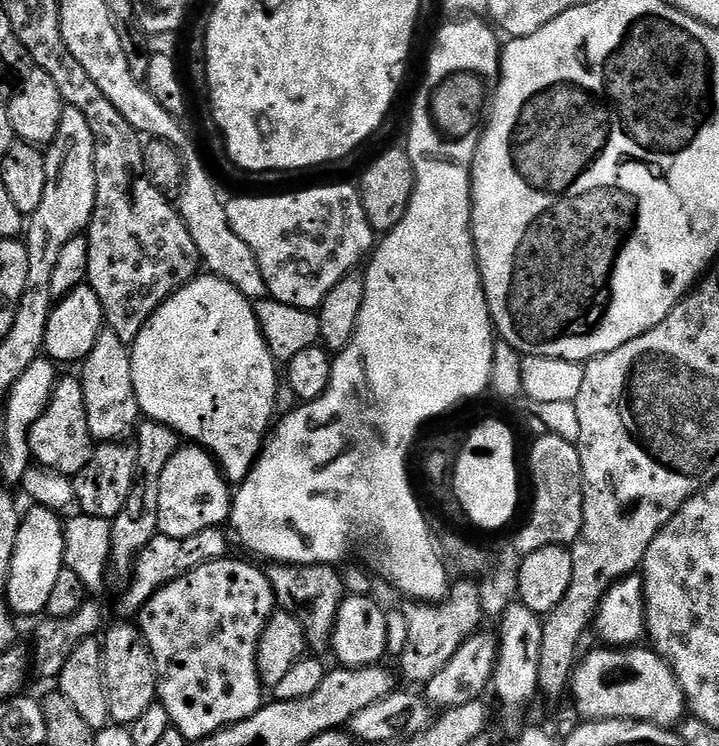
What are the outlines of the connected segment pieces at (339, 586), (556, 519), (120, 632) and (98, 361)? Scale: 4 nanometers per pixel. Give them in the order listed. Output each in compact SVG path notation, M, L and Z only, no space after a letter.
M278 563L268 568L267 574L279 611L295 612L304 627L309 649L316 654L327 653L332 643L336 615L346 595L343 575L335 567L326 564Z
M541 434L532 444L528 452L528 472L532 475L532 488L536 493L532 496L532 513L524 524L524 529L516 536L516 548L521 557L534 554L534 550L542 550L542 546L570 546L578 538L582 530L582 514L584 513L584 479L582 478L582 462L575 443L551 434Z
M132 622L120 623L124 624L116 624L112 629L109 627L102 636L104 689L112 715L111 723L131 726L138 722L145 710L150 710L150 706L157 703L156 667L152 661L152 651L148 648L139 627Z
M105 330L100 333L98 342L94 342L94 350L90 350L88 357L82 361L80 370L78 379L82 386L82 398L86 398L86 422L90 426L93 441L101 444L131 441L135 437L137 427L142 420L138 398L134 394L131 347L124 344L122 338L118 338L118 334Z

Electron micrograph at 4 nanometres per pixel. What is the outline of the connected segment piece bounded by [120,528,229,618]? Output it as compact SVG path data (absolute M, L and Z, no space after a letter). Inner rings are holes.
M207 528L190 538L170 538L157 534L134 561L130 579L127 581L128 589L120 596L120 612L124 615L121 617L139 617L146 602L150 602L150 598L162 586L174 582L179 576L184 576L191 568L197 568L200 564L225 559L229 555L228 540L222 533L220 528Z

